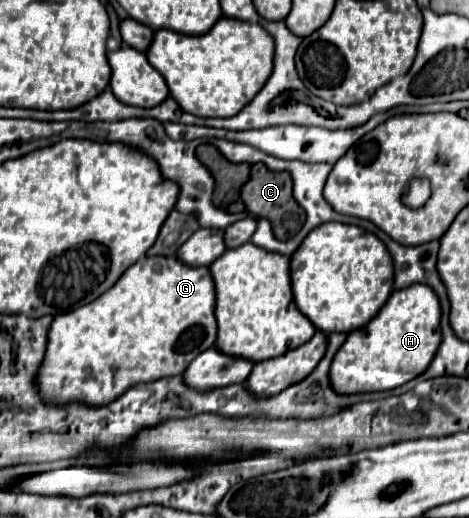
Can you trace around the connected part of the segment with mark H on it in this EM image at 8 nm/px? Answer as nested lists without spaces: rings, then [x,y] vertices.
[[[412,284],[392,292],[380,312],[360,330],[348,332],[330,364],[330,386],[336,394],[364,394],[398,388],[420,376],[440,344],[440,304],[432,288]]]

